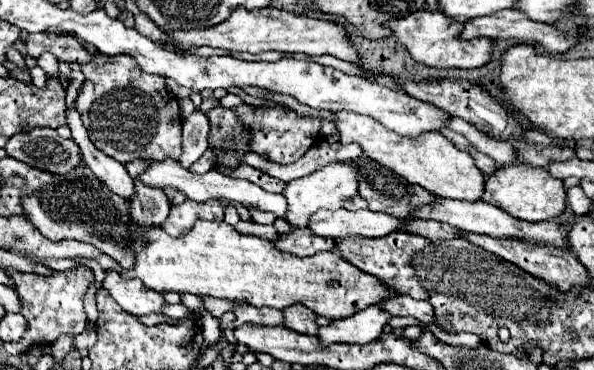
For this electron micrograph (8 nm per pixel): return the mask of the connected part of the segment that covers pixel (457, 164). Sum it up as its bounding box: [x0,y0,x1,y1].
[336,112,486,202]

